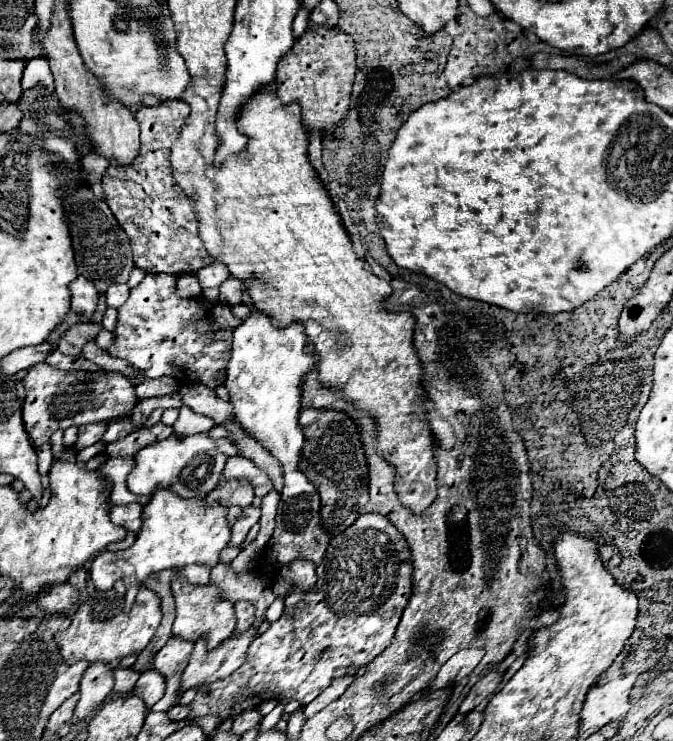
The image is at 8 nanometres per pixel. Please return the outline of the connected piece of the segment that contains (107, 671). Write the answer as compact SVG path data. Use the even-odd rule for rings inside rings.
M89 663L79 685L81 685L79 687L81 699L73 713L73 719L71 719L73 723L85 721L103 703L107 693L113 689L113 665Z

